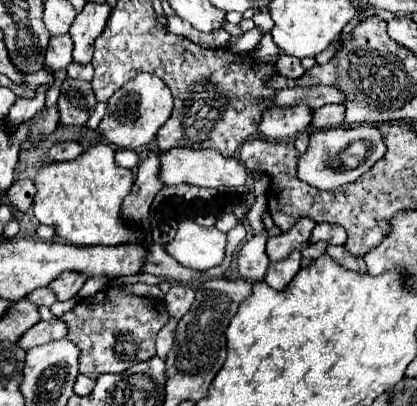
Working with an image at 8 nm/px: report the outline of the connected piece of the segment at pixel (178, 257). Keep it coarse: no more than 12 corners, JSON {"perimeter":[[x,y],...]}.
{"perimeter":[[183,221],[165,251],[183,267],[221,265],[227,237]]}

